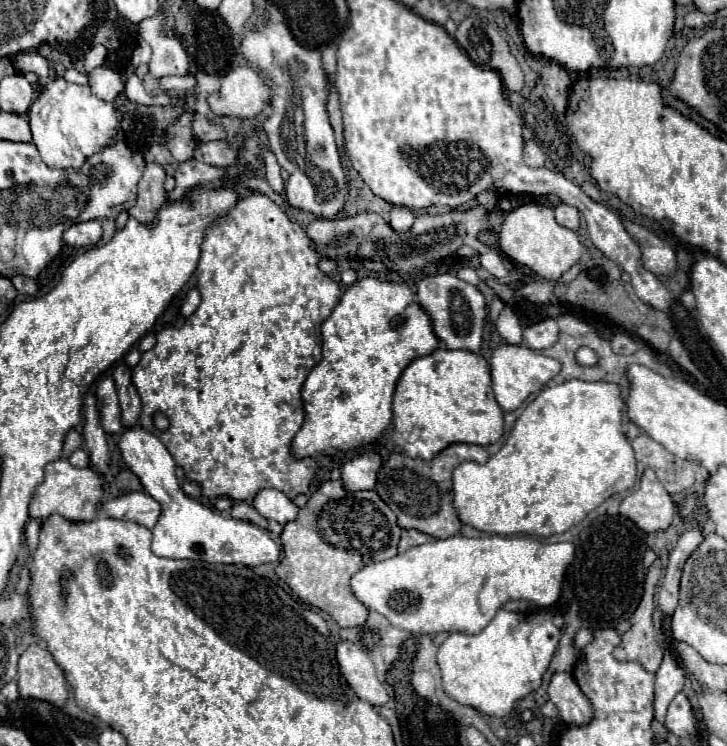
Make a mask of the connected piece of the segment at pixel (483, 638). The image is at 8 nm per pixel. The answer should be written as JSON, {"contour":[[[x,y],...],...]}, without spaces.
{"contour":[[[499,609],[495,619],[479,635],[451,633],[439,647],[437,663],[447,695],[471,705],[485,715],[505,717],[517,699],[539,689],[557,647],[561,631],[553,625],[551,613],[515,613]]]}

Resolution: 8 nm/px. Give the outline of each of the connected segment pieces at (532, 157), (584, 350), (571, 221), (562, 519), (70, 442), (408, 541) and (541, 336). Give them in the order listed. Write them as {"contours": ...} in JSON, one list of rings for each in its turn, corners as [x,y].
{"contours":[[[[525,141],[523,157],[525,157],[525,163],[527,163],[529,167],[541,167],[543,161],[545,161],[545,155],[543,155],[541,147],[539,147],[535,141]]],[[[579,347],[579,349],[575,351],[575,359],[577,359],[577,363],[579,363],[581,367],[595,367],[595,365],[599,363],[597,353],[595,353],[593,349],[589,349],[589,347]]],[[[561,203],[557,209],[555,209],[555,219],[559,225],[571,229],[571,231],[577,231],[579,229],[579,211],[571,205],[565,205]]],[[[567,381],[563,385],[555,385],[549,389],[543,389],[521,413],[521,417],[515,421],[505,445],[487,461],[487,463],[475,463],[467,461],[455,467],[453,471],[453,507],[457,511],[457,517],[461,523],[471,525],[479,531],[491,533],[491,535],[529,535],[529,537],[551,537],[557,533],[565,533],[571,527],[579,525],[595,507],[599,507],[605,499],[609,499],[615,493],[627,491],[633,487],[637,479],[637,467],[635,467],[635,453],[631,449],[629,439],[625,437],[621,429],[621,419],[623,419],[623,399],[621,399],[621,389],[619,385],[613,383],[585,383],[585,381]]],[[[71,429],[69,433],[67,433],[67,437],[65,437],[65,445],[63,445],[63,457],[67,459],[75,449],[79,449],[81,447],[81,443],[83,443],[83,437],[75,431],[75,429]]],[[[405,529],[401,535],[401,541],[399,541],[399,553],[407,551],[413,545],[423,545],[423,543],[431,543],[431,541],[435,541],[431,535],[419,533],[417,529]]],[[[543,319],[543,321],[535,323],[535,325],[525,327],[523,329],[523,337],[525,337],[525,345],[529,349],[541,351],[541,349],[551,347],[557,341],[559,327],[557,327],[555,319]]]]}

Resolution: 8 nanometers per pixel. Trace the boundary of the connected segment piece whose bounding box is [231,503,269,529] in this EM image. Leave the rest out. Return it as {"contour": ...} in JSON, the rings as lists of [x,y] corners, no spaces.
{"contour":[[[233,503],[233,507],[231,507],[231,517],[241,519],[241,521],[251,521],[251,523],[263,527],[263,529],[269,525],[269,521],[267,521],[263,515],[259,515],[257,509],[255,509],[253,505],[249,505],[249,503]]]}

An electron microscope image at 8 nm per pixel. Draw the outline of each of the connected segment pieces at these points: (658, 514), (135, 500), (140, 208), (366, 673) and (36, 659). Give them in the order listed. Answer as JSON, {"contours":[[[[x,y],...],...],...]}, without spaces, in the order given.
{"contours":[[[[645,469],[637,491],[629,493],[621,503],[621,515],[629,517],[645,533],[661,531],[671,525],[675,505],[671,495],[655,477],[653,469]]],[[[125,493],[121,497],[115,499],[107,499],[103,503],[103,511],[113,517],[113,519],[121,519],[121,521],[131,521],[137,525],[143,525],[147,529],[153,529],[157,519],[159,519],[159,503],[145,495],[145,493]]],[[[147,163],[145,173],[139,181],[139,193],[135,207],[129,209],[129,215],[135,217],[143,225],[155,225],[157,223],[157,211],[165,205],[167,193],[163,189],[165,183],[165,169],[157,163]]],[[[339,641],[337,661],[339,661],[343,677],[355,689],[359,699],[363,699],[375,707],[381,707],[389,701],[389,693],[379,683],[379,679],[375,675],[375,667],[365,649]]],[[[29,645],[17,665],[17,685],[21,697],[49,701],[63,707],[69,695],[67,679],[53,655],[43,645]]]]}

